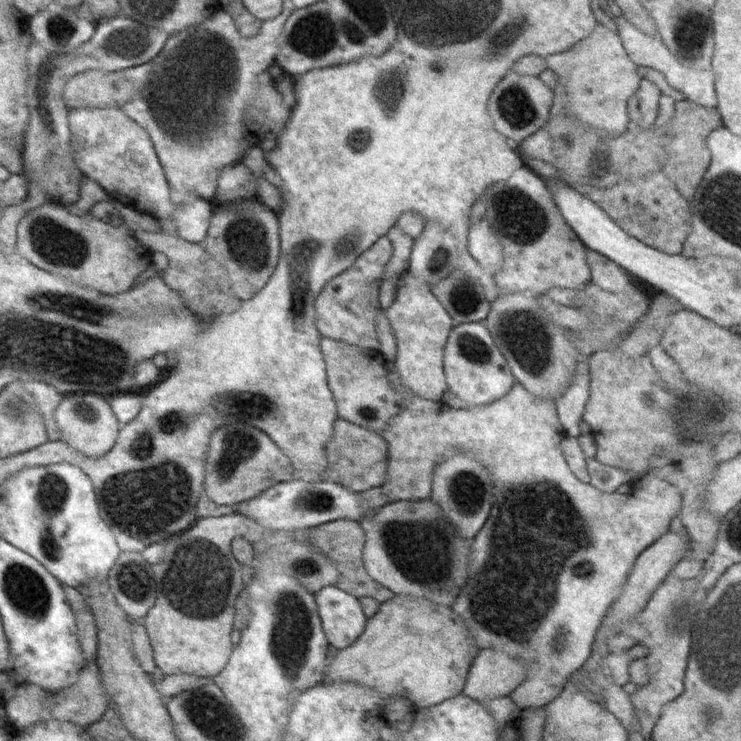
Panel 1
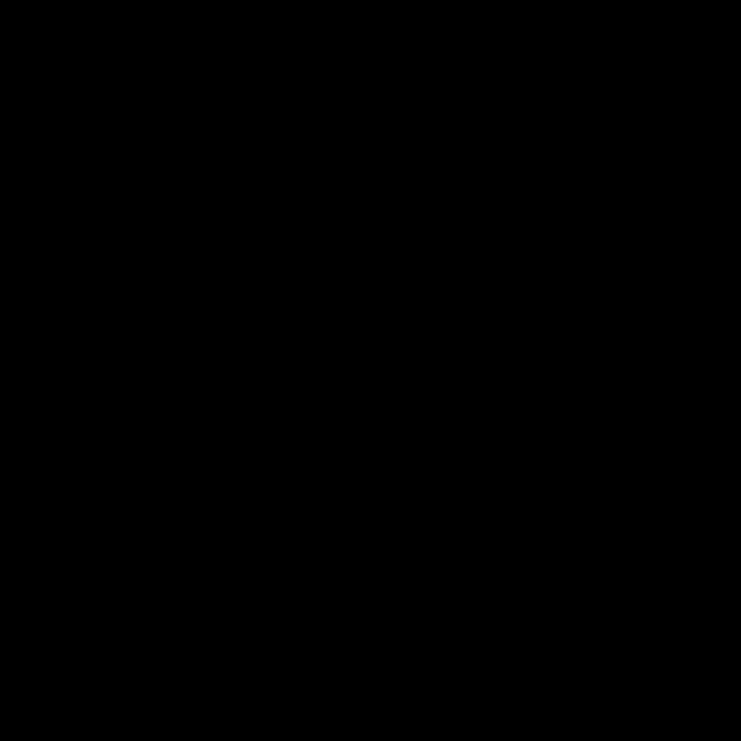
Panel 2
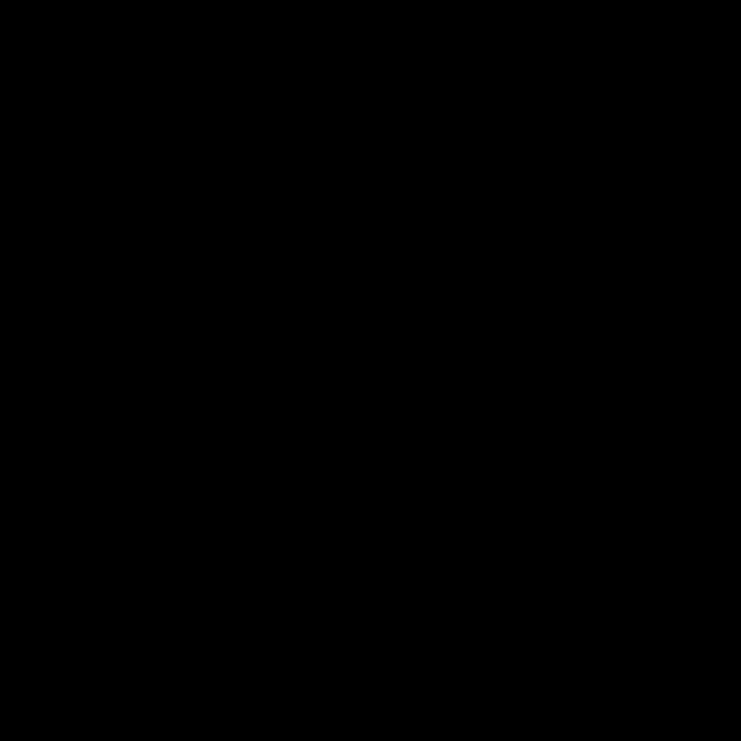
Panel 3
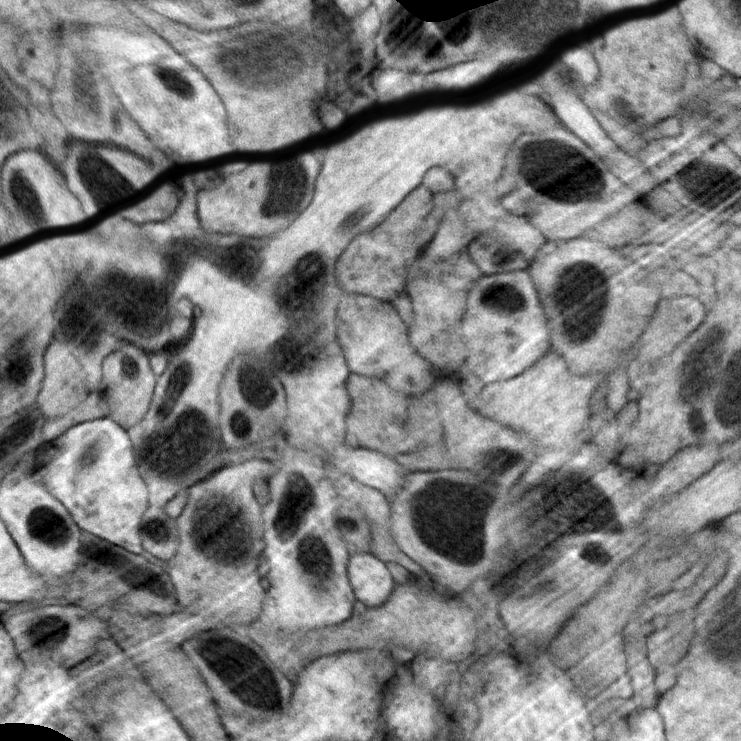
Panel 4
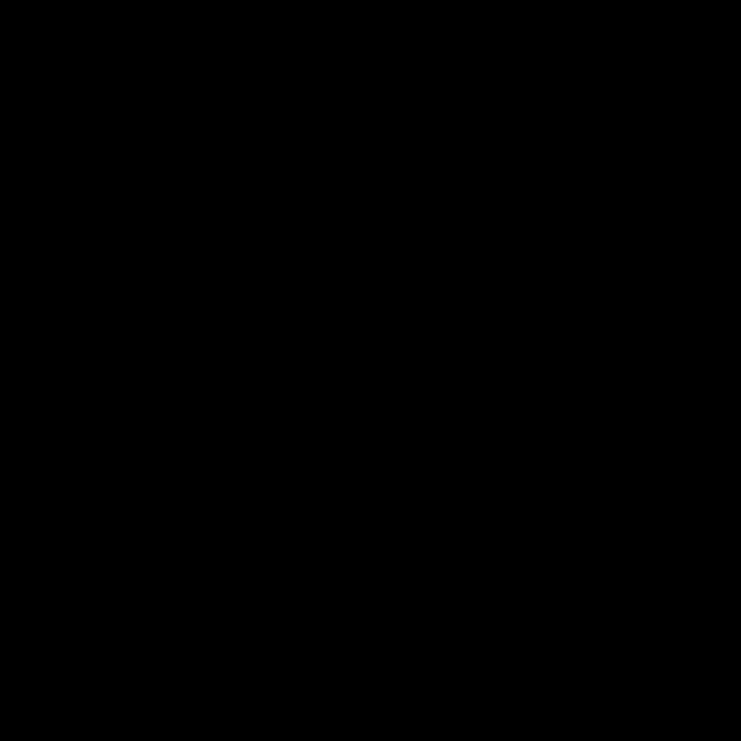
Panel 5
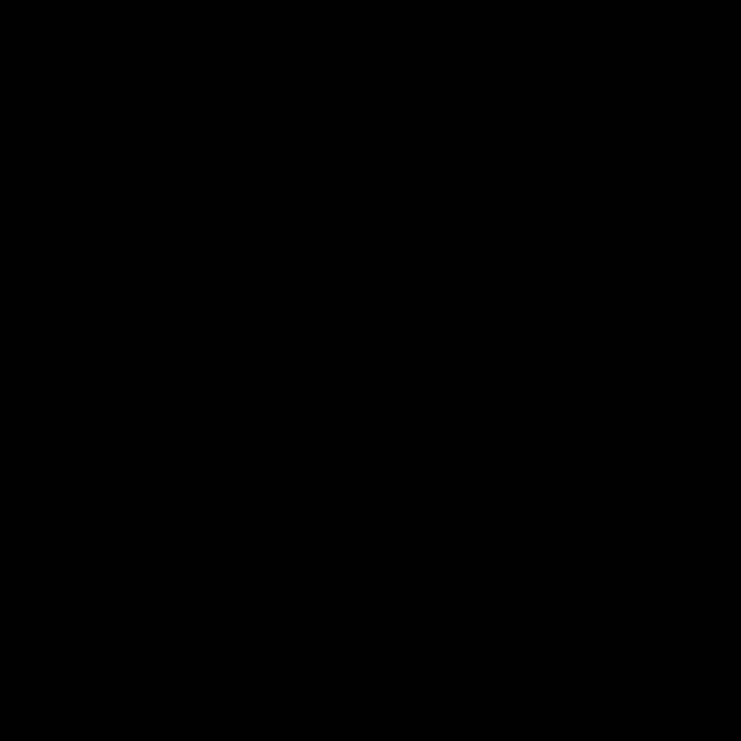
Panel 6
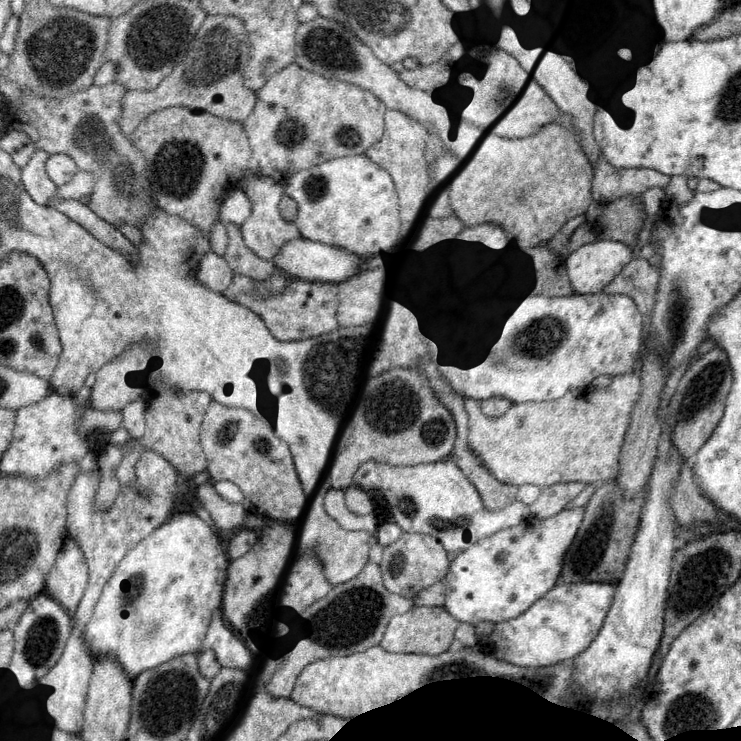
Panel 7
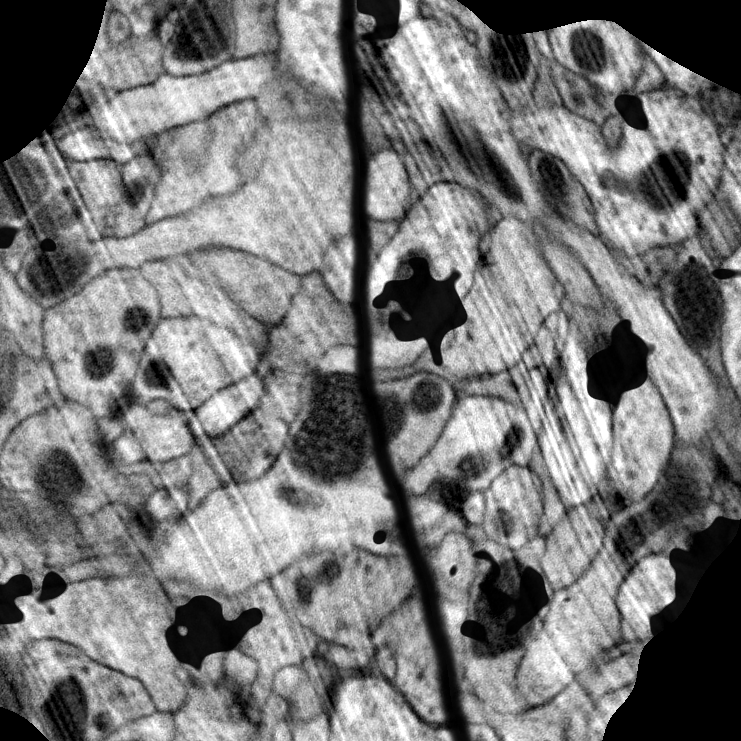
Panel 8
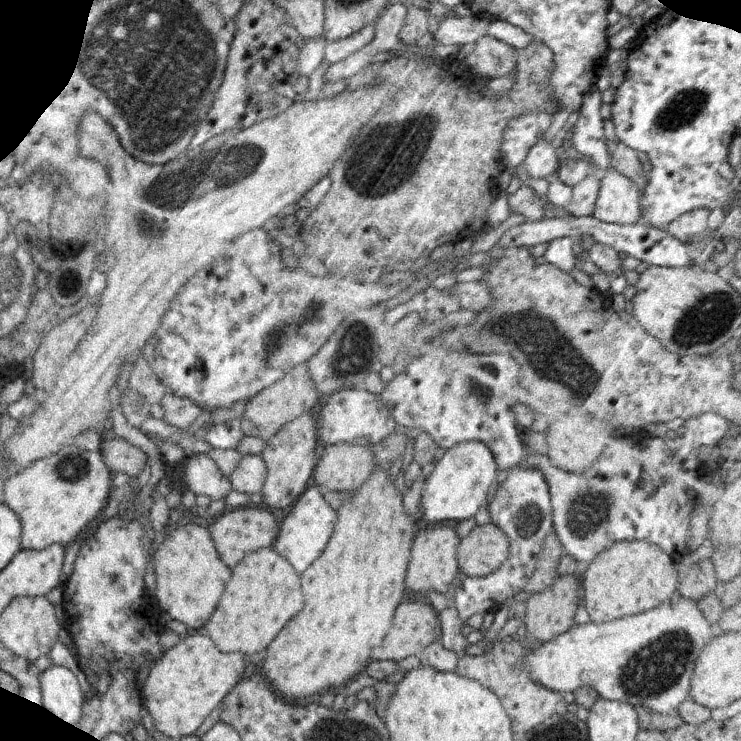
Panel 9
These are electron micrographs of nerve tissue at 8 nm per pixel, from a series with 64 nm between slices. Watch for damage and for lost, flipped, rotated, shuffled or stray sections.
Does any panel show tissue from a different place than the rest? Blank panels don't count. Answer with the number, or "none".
9

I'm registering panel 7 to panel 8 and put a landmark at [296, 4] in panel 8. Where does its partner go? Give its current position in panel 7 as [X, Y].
[643, 88]

